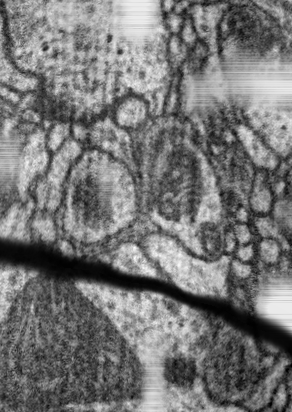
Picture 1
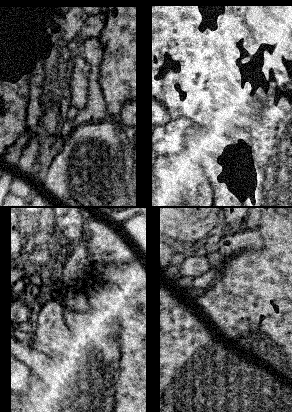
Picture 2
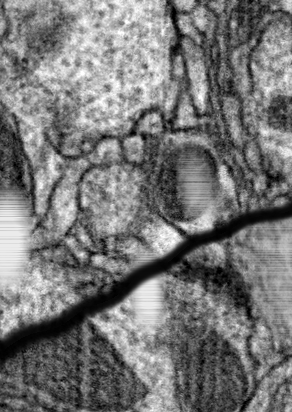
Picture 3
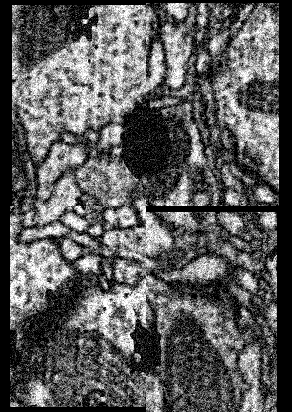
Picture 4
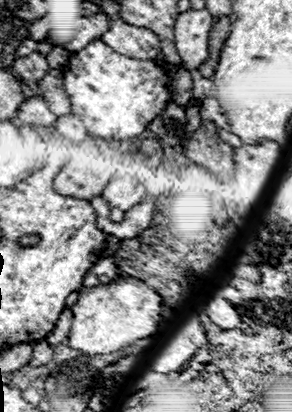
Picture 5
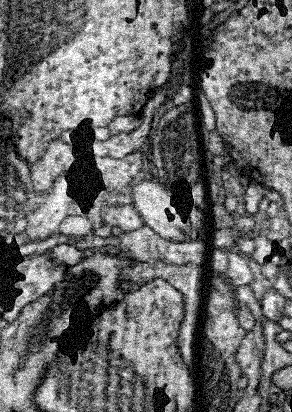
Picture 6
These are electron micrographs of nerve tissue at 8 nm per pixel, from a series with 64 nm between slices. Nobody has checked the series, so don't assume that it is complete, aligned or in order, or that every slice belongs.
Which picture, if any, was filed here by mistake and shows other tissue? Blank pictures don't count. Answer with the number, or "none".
5

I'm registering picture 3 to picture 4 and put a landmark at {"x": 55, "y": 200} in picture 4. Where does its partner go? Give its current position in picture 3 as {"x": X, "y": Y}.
{"x": 52, "y": 214}

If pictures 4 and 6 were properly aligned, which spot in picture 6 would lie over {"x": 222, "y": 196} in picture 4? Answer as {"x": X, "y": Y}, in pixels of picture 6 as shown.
{"x": 221, "y": 195}

